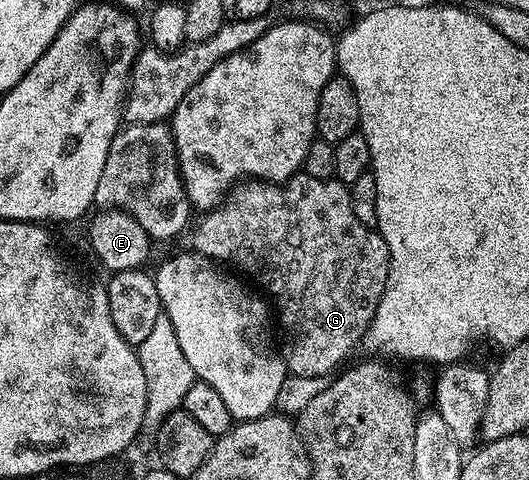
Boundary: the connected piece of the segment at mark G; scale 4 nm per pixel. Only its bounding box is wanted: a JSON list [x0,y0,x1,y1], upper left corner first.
[192,171,389,376]

